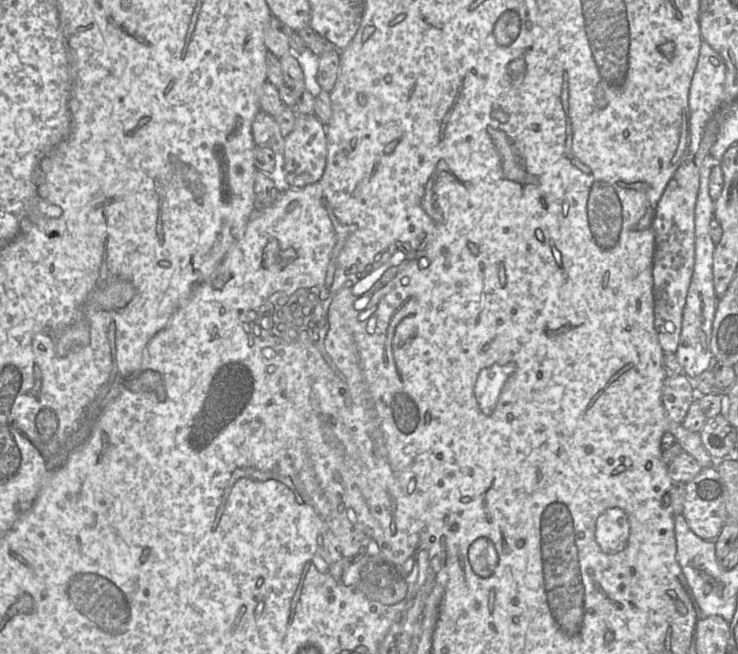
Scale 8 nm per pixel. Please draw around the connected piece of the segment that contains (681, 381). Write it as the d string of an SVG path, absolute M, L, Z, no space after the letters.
M684 373L666 376L662 388L662 403L669 420L681 424L696 398L693 381Z

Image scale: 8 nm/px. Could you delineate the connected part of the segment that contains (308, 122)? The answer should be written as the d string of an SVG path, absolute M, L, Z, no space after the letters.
M298 114L293 130L284 137L284 173L291 188L300 189L317 182L323 175L327 161L327 125L314 114Z

